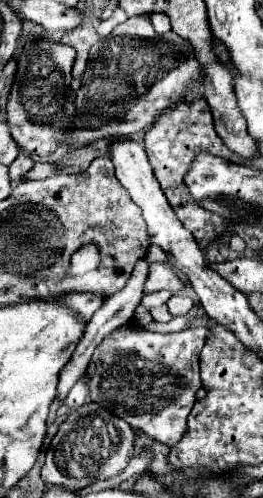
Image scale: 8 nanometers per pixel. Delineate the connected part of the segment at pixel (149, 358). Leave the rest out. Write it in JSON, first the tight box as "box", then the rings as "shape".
{"box":[89,323,209,447],"shape":[[[125,323],[111,331],[95,349],[89,363],[89,399],[125,419],[151,439],[173,447],[187,431],[187,417],[201,387],[199,351],[209,335],[207,327],[179,333],[151,333]]]}

